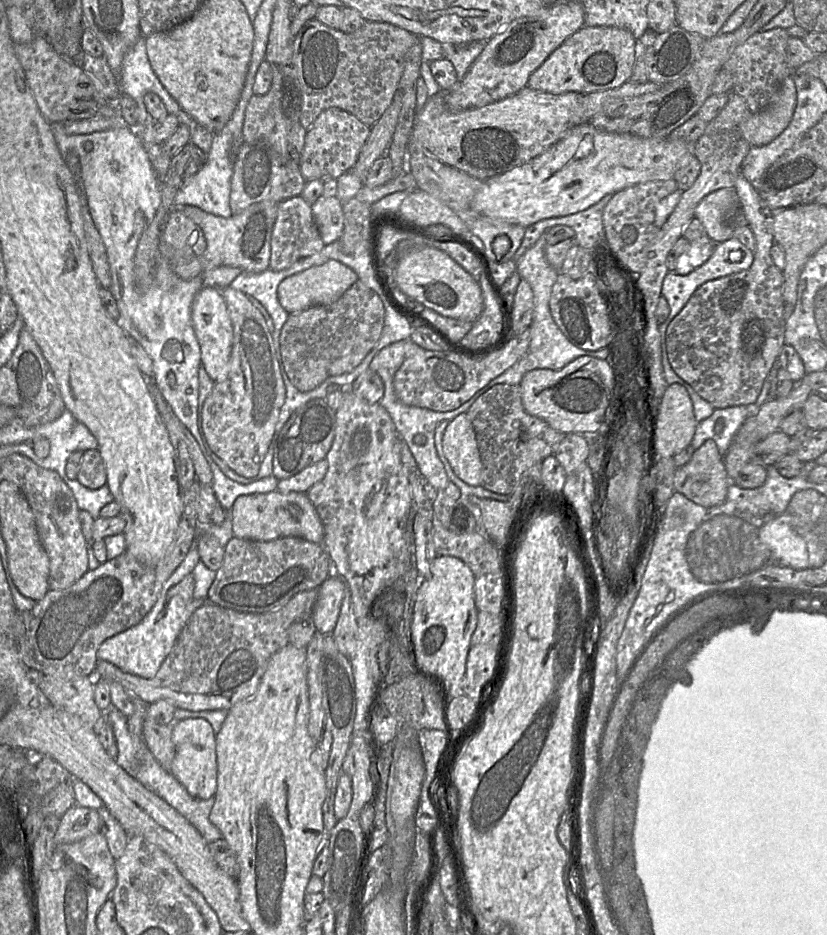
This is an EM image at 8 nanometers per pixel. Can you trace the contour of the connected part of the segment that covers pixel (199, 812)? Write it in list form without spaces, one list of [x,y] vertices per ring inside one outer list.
[[[112,703],[109,707],[107,719],[113,729],[117,743],[118,753],[115,760],[119,766],[147,789],[175,808],[199,831],[207,843],[223,838],[219,829],[213,825],[209,819],[212,807],[215,803],[215,796],[208,799],[192,797],[177,779],[158,763],[152,752],[147,748],[143,737],[131,737],[127,727],[127,716],[113,706]]]

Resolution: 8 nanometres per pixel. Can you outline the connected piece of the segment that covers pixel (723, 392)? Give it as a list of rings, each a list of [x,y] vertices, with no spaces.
[[[741,173],[738,175],[734,190],[738,197],[740,211],[755,236],[753,263],[747,270],[708,281],[698,287],[667,327],[665,339],[668,361],[674,372],[715,409],[754,404],[771,367],[785,345],[784,275],[783,271],[775,265],[770,254],[775,244],[774,212]]]

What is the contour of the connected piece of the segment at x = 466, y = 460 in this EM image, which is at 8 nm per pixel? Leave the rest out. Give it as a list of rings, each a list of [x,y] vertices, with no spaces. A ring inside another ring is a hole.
[[[466,412],[449,422],[442,447],[455,475],[470,486],[480,486],[482,462],[476,433]]]

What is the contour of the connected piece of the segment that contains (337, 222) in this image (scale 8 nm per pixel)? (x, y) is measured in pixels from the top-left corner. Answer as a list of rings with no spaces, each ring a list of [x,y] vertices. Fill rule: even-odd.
[[[321,195],[312,205],[312,214],[325,245],[341,237],[344,229],[343,203],[336,196]]]

